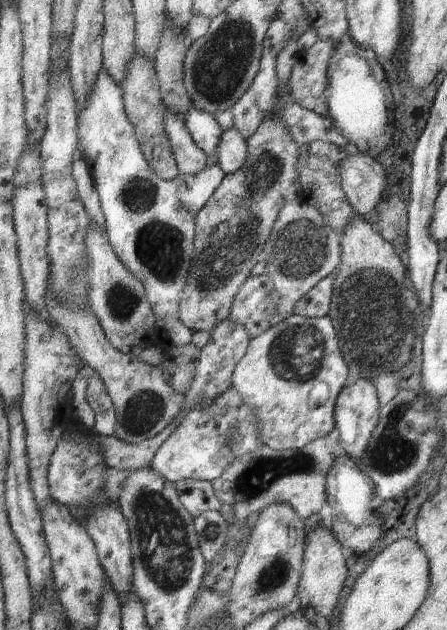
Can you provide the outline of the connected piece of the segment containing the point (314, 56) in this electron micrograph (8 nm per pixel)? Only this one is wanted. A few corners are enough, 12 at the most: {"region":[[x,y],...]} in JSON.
{"region":[[335,44],[298,52],[288,99],[326,115],[325,71]]}

